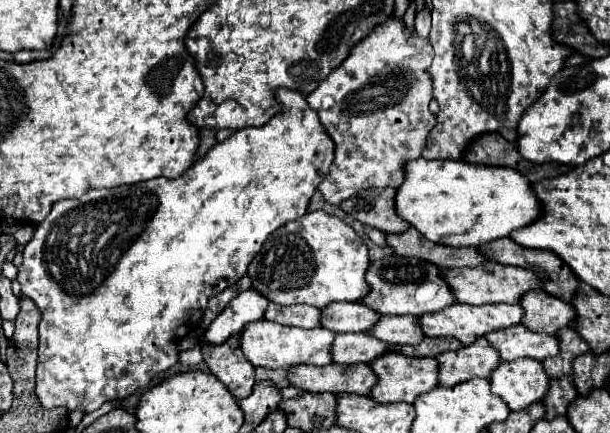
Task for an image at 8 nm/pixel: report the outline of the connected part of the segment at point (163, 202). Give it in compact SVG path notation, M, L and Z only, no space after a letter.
M278 90L278 98L282 98L282 106L290 110L286 118L274 118L274 122L268 122L266 126L260 126L258 130L240 130L232 134L228 140L208 150L204 158L196 160L176 180L154 178L140 184L118 186L118 188L100 188L100 190L90 188L84 192L84 196L76 200L54 202L46 220L42 220L36 226L32 240L24 248L24 260L18 266L18 282L22 286L22 294L32 298L42 312L42 322L38 326L40 344L38 344L38 368L36 368L36 396L42 408L66 408L68 412L82 410L84 414L88 414L92 410L98 410L108 400L122 400L146 388L156 374L172 368L178 362L178 338L186 336L192 328L198 326L208 306L208 300L220 294L222 290L226 290L228 286L232 286L234 282L238 282L242 274L246 274L248 264L258 254L264 240L276 228L306 214L316 186L322 182L322 178L330 170L330 164L334 158L334 142L322 130L318 114L310 110L302 94L294 94L292 90Z

